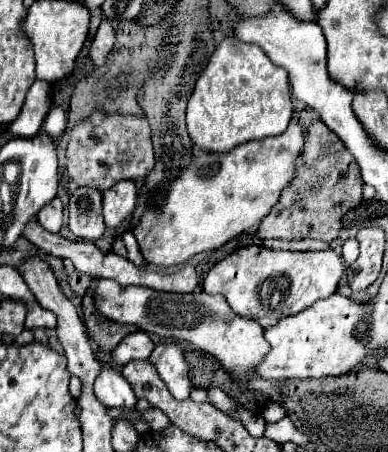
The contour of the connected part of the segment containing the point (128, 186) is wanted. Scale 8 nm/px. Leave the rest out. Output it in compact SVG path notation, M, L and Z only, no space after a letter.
M120 180L102 192L104 222L108 228L118 228L132 214L138 198L138 188L132 180Z

